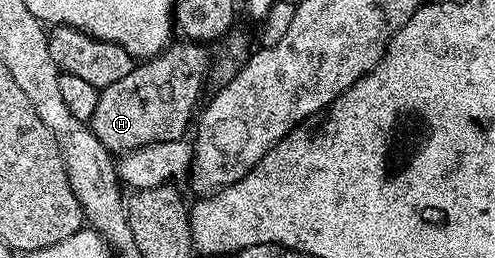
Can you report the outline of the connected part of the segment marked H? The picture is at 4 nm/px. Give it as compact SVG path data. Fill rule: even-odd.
M185 39L179 42L135 64L124 79L101 90L100 103L96 103L96 111L88 124L96 139L100 139L111 154L118 155L127 149L139 149L161 141L181 141L187 136L186 128L189 125L191 128L199 108L202 80L212 73L212 53L205 44Z

